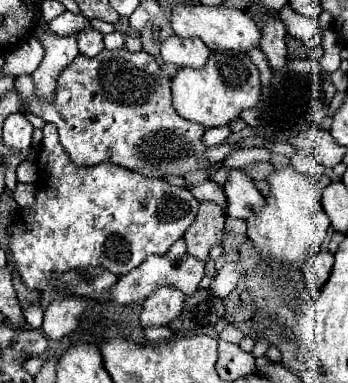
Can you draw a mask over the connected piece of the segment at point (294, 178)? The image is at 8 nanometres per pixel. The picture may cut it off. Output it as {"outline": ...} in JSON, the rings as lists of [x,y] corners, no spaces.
{"outline":[[[292,164],[274,166],[274,172],[268,174],[266,182],[270,194],[264,196],[264,208],[246,220],[248,238],[262,256],[300,268],[308,256],[322,246],[330,226],[330,220],[322,208],[322,190],[316,188],[310,176],[296,172]]]}

